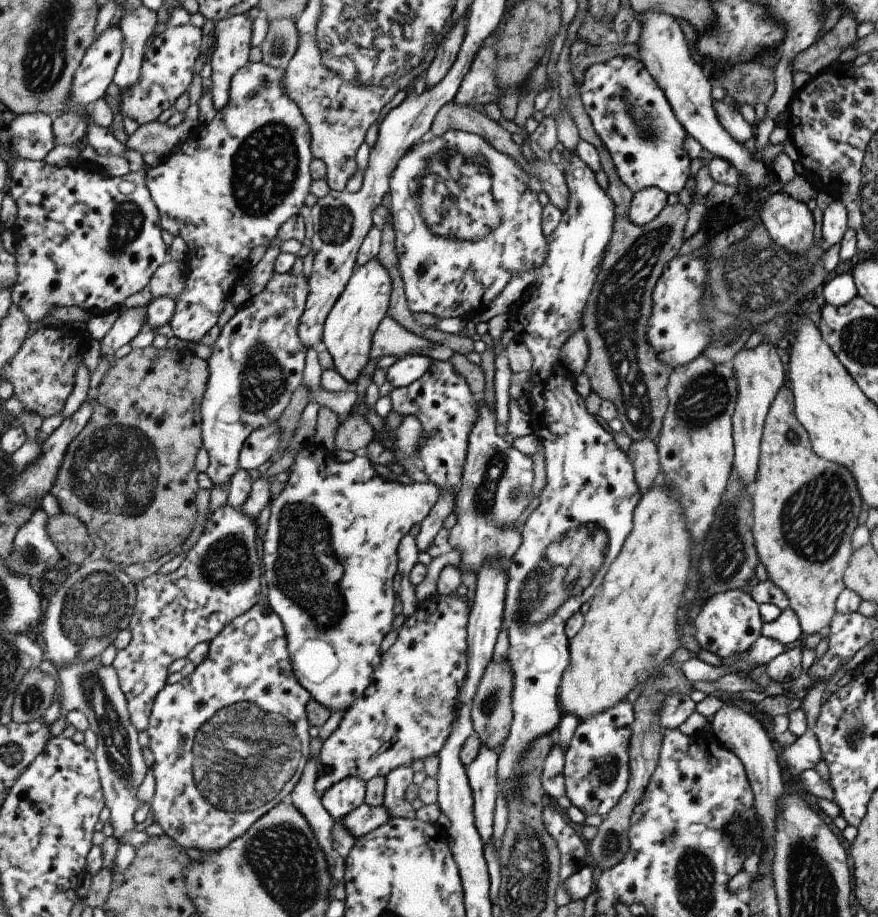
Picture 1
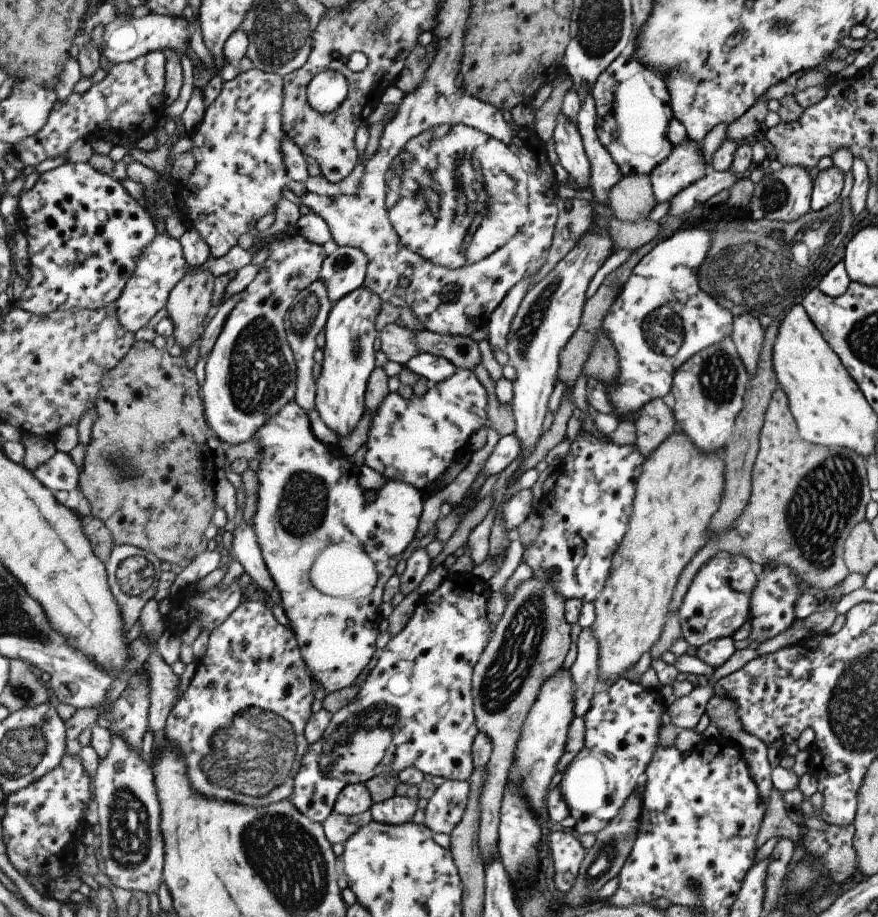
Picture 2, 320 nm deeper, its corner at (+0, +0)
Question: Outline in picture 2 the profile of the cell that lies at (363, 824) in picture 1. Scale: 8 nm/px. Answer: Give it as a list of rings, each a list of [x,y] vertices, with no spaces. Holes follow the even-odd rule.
[[[396,794],[385,802],[374,803],[370,809],[377,822],[402,825],[413,820],[413,812],[417,814],[417,808],[419,808],[419,798],[414,800]]]

